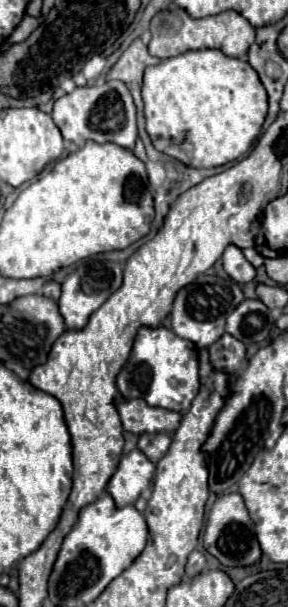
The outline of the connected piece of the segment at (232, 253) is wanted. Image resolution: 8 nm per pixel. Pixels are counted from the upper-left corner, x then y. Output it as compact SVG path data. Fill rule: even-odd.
M228 247L222 255L224 261L224 271L236 281L236 283L250 283L256 275L256 269L246 261L240 249Z

